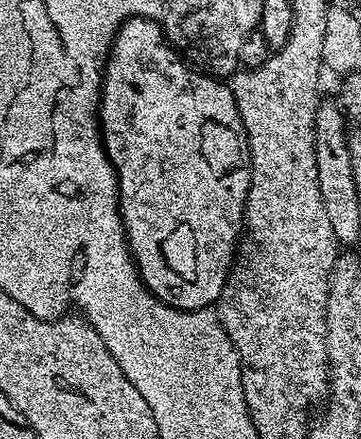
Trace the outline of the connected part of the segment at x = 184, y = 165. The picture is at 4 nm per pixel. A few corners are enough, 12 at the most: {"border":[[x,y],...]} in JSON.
{"border":[[134,16],[99,127],[135,269],[188,312],[245,228],[230,87]]}

